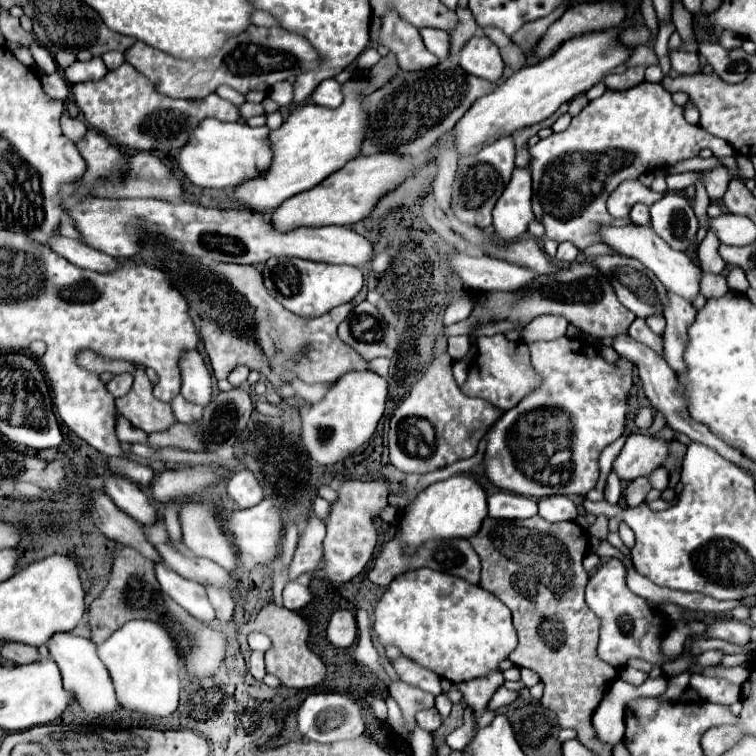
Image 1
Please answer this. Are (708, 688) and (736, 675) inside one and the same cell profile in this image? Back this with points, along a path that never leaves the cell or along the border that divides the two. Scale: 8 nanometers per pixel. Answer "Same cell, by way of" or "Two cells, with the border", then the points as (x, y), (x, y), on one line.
Two cells, with the border (699, 670), (705, 677), (726, 679), (730, 683), (734, 683), (735, 685), (740, 686)

